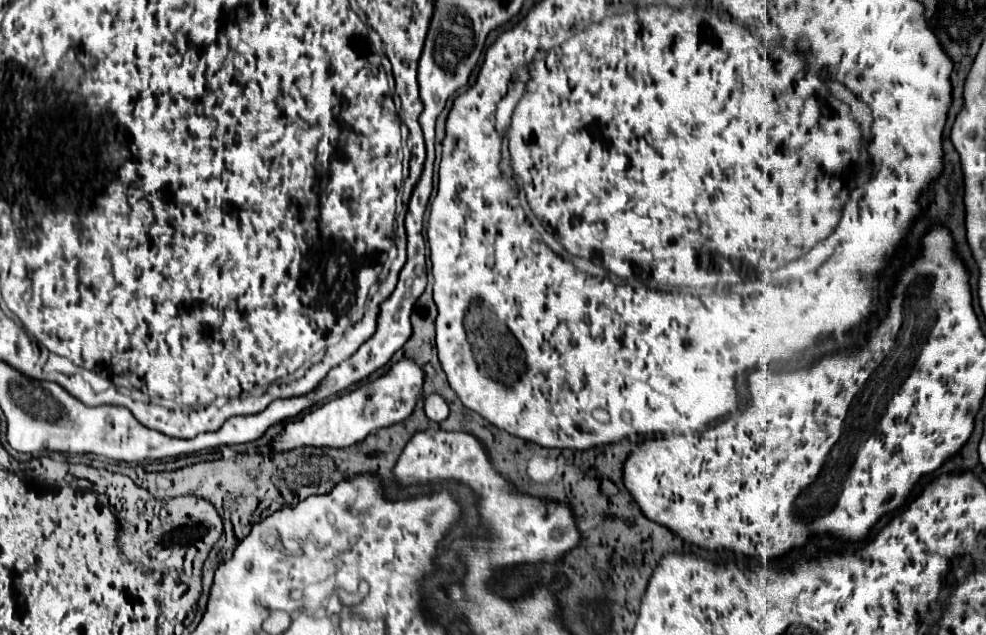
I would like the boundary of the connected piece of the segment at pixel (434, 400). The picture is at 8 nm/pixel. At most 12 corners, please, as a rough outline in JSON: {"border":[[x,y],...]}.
{"border":[[436,393],[426,397],[424,411],[434,423],[448,417],[448,405]]}

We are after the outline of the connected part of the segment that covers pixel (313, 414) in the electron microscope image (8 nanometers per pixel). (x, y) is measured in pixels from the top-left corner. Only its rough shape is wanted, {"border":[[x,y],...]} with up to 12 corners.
{"border":[[402,359],[272,439],[350,447],[408,419],[424,371]]}

